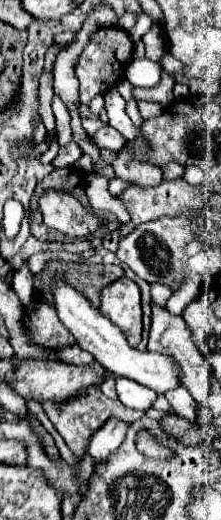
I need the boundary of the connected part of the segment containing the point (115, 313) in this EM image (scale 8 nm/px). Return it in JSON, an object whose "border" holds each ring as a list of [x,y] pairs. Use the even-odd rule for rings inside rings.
{"border":[[[119,278],[101,290],[101,312],[123,330],[133,348],[141,342],[141,294],[129,278]]]}

